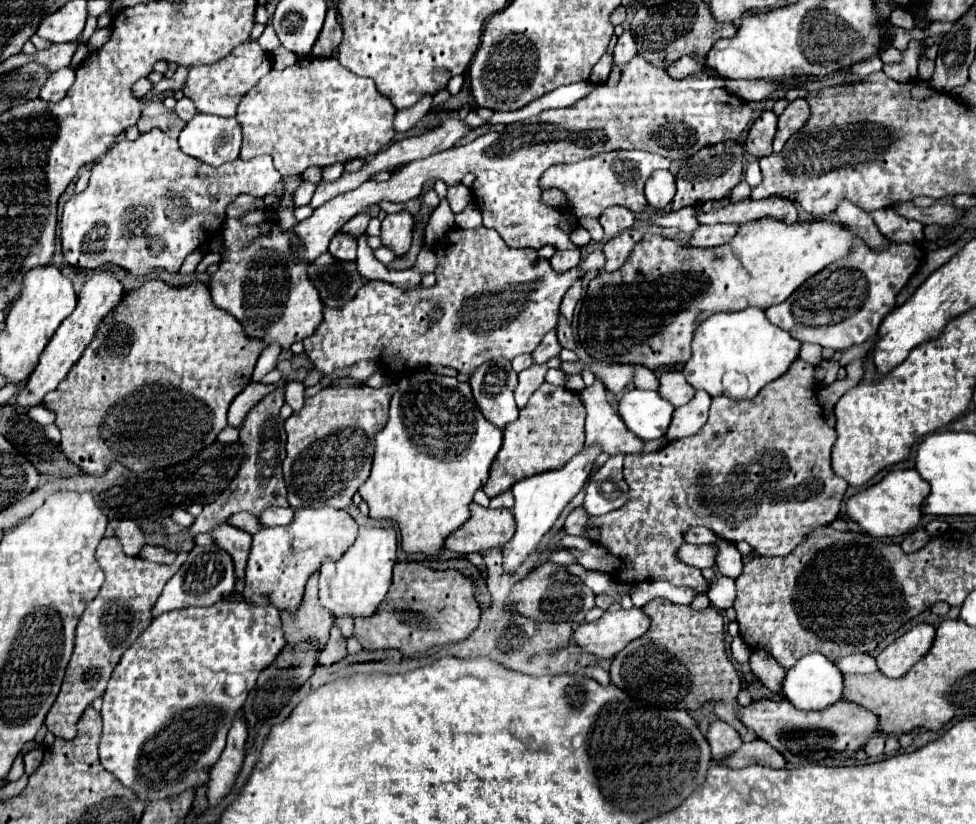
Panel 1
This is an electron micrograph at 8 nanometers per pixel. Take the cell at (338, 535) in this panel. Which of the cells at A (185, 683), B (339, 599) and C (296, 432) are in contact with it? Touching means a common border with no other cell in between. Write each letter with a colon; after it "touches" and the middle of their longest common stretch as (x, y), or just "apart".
A: touches (262, 604)
B: touches (342, 552)
C: touches (320, 507)

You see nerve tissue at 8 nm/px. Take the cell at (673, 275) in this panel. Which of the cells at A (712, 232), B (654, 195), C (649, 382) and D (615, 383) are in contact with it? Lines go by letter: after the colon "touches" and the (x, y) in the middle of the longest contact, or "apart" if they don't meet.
A: touches (715, 245)
B: apart
C: touches (644, 366)
D: touches (614, 363)

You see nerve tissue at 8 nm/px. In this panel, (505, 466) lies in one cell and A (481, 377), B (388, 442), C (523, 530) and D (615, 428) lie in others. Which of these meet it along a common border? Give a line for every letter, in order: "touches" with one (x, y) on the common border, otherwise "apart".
A: touches (511, 421)
B: touches (494, 459)
C: touches (547, 470)
D: touches (585, 419)

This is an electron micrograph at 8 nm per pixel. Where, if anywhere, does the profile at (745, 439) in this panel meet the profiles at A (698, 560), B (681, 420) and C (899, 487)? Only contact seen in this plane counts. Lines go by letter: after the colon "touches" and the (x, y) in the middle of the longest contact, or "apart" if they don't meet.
A: touches (683, 561)
B: touches (699, 429)
C: touches (842, 505)

